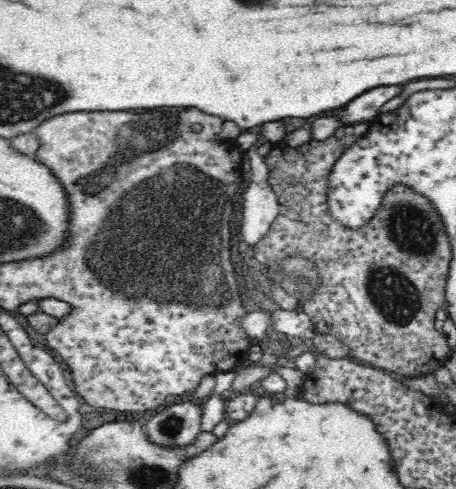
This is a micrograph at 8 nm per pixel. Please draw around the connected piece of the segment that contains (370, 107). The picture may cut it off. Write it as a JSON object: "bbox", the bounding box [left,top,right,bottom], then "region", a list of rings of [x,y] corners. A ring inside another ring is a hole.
{"bbox":[327,86,401,126],"region":[[[379,86],[375,90],[369,90],[367,94],[361,94],[359,98],[353,98],[343,110],[327,115],[337,117],[342,122],[342,126],[369,123],[380,113],[379,108],[387,100],[397,96],[399,90],[401,90],[401,86]]]}

